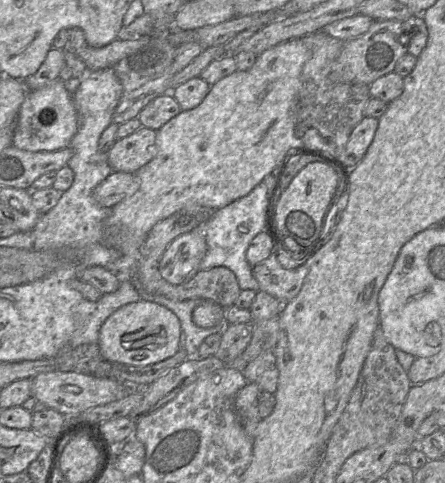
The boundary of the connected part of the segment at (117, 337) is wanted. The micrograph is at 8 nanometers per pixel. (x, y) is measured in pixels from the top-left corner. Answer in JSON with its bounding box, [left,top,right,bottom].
[98,299,181,367]

